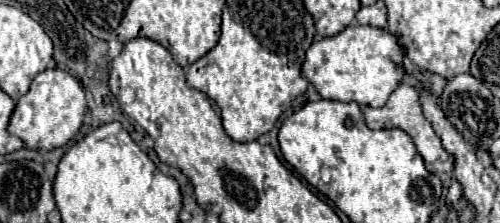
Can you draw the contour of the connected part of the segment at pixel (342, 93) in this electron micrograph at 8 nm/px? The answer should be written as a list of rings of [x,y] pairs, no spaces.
[[[350,25],[334,37],[314,41],[306,51],[302,75],[310,81],[322,99],[356,101],[358,105],[382,107],[394,87],[404,77],[404,51],[398,47],[396,35],[362,25]]]

